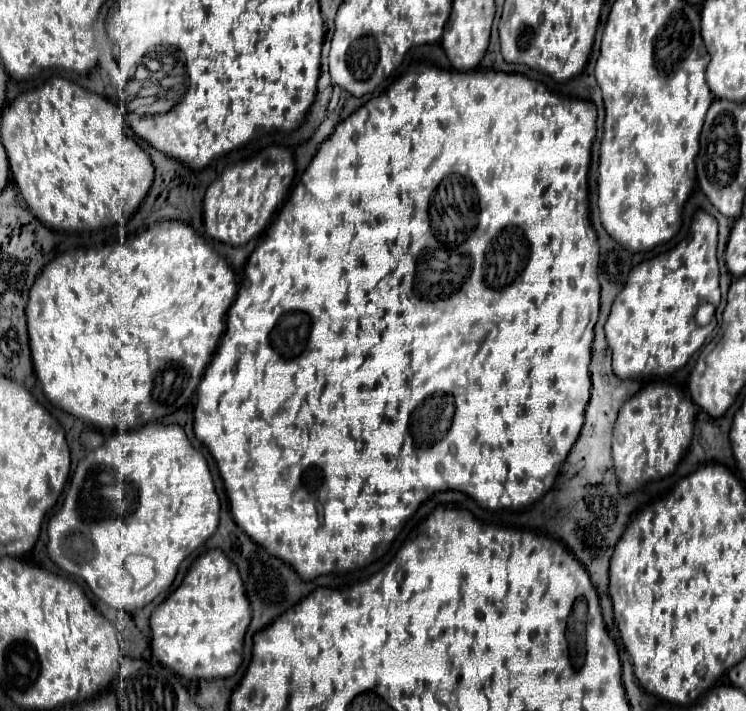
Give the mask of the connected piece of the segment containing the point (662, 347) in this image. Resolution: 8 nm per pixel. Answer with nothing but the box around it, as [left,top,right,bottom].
[605,213,721,379]

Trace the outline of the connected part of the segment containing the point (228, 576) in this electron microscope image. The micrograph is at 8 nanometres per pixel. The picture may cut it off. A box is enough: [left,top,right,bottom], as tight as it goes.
[151,549,251,679]

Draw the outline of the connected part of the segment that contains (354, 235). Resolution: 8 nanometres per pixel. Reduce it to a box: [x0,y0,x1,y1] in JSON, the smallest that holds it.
[193,63,601,579]

